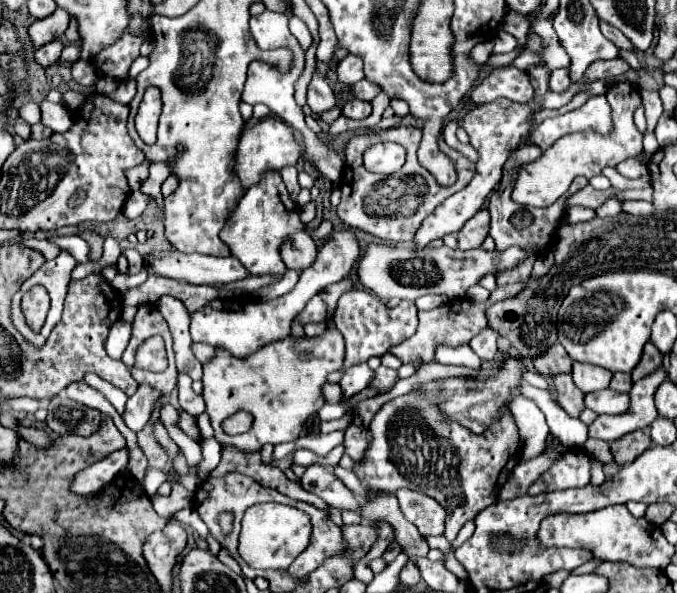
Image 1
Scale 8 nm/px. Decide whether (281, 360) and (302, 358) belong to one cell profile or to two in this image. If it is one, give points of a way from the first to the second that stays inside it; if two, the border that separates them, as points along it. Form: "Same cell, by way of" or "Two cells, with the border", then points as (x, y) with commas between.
Same cell, by way of (292, 356)

